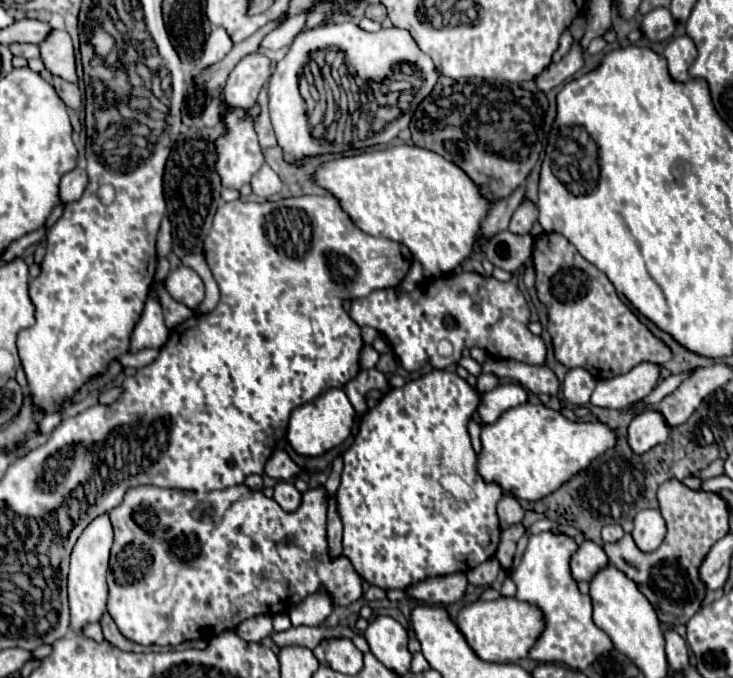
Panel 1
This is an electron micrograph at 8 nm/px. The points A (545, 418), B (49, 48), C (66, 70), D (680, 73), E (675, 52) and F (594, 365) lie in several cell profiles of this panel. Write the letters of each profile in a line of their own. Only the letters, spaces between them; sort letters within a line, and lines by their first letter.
A
B C
D E
F

